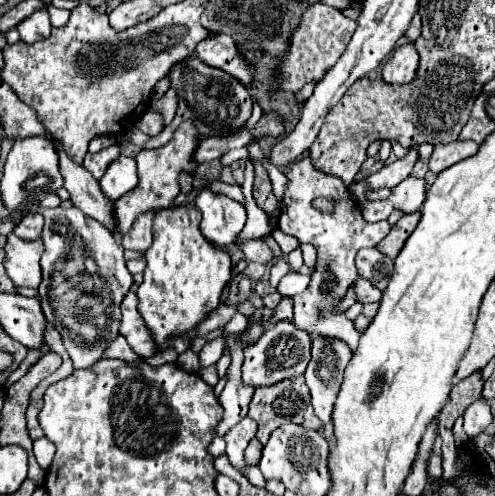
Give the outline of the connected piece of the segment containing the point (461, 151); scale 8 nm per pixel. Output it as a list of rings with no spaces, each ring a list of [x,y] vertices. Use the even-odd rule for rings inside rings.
[[[456,140],[452,144],[438,144],[434,146],[434,154],[428,162],[428,170],[434,174],[440,174],[442,170],[454,166],[456,162],[472,156],[478,152],[478,144],[472,144],[470,140]]]

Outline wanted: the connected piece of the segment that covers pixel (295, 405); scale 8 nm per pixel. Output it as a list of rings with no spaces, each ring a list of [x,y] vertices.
[[[296,376],[296,378],[290,378],[290,380],[282,380],[282,382],[272,384],[272,386],[260,386],[260,388],[256,388],[254,398],[250,402],[248,416],[252,420],[256,420],[256,424],[258,424],[256,440],[262,446],[268,442],[268,436],[272,434],[272,430],[276,430],[278,426],[288,424],[288,422],[300,424],[304,428],[314,428],[314,430],[322,428],[322,422],[318,420],[318,416],[314,414],[314,410],[310,406],[310,392],[308,392],[308,386],[306,386],[306,382],[304,382],[302,376]]]

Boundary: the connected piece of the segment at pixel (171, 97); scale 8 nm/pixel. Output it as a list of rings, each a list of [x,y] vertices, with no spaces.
[[[172,86],[168,88],[168,92],[166,92],[162,98],[152,100],[152,102],[150,102],[150,108],[160,110],[160,112],[164,114],[166,124],[170,124],[170,120],[172,120],[174,114],[176,114],[176,108],[178,108],[178,96],[176,96],[176,92],[172,90]]]

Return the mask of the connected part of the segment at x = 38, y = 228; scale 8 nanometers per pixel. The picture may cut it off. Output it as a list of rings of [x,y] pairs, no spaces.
[[[28,212],[28,214],[22,218],[22,222],[14,228],[14,232],[16,232],[16,236],[20,236],[20,238],[24,238],[24,240],[36,240],[36,238],[40,238],[40,234],[42,234],[42,226],[44,226],[42,214],[32,214],[32,212]]]

